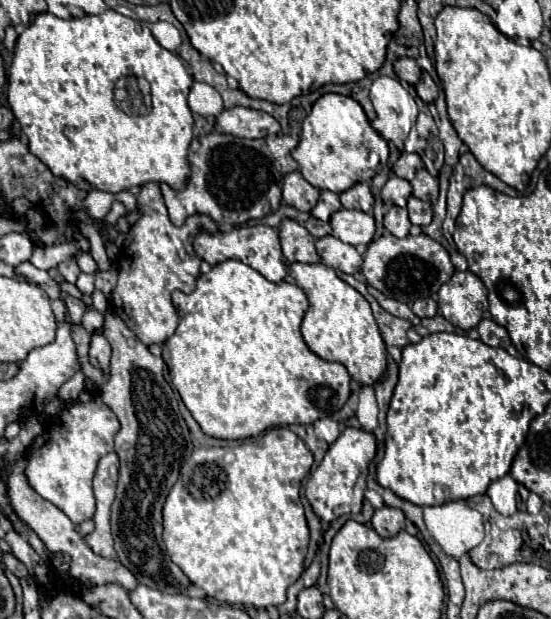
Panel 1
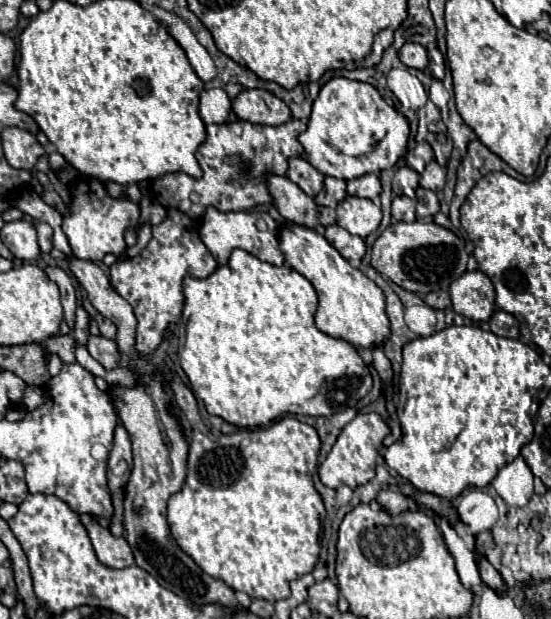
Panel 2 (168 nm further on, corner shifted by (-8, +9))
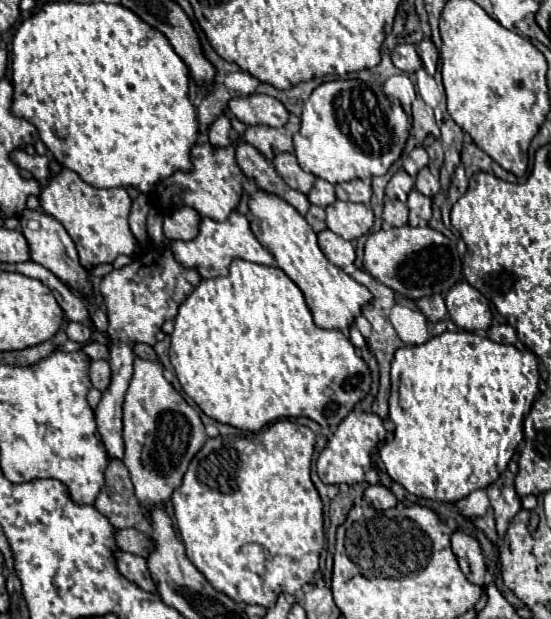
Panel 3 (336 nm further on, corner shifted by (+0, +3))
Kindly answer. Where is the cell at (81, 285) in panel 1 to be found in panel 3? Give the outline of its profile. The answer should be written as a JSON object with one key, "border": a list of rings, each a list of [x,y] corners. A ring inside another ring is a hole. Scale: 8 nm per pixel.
{"border":[[[13,151],[11,155],[20,169],[27,169],[41,183],[41,207],[47,215],[61,221],[73,243],[77,245],[79,261],[85,269],[97,267],[101,263],[113,263],[117,255],[133,257],[137,251],[135,237],[129,229],[129,195],[123,187],[115,189],[95,189],[87,185],[75,171],[59,165],[59,173],[51,173],[51,157],[47,155],[27,155],[25,151]]]}

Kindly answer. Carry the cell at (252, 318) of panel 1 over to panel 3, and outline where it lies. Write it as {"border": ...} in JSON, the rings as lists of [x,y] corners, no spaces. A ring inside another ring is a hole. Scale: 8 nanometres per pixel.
{"border":[[[235,259],[229,267],[229,275],[227,277],[213,277],[213,279],[203,279],[195,291],[179,305],[179,313],[175,317],[175,331],[171,333],[171,347],[169,347],[169,357],[171,363],[175,367],[177,379],[183,387],[183,391],[199,405],[199,409],[209,415],[211,419],[219,421],[219,423],[227,423],[231,427],[237,427],[241,431],[259,431],[265,425],[277,421],[277,419],[293,419],[293,417],[309,417],[313,421],[317,421],[321,427],[335,427],[339,425],[351,411],[353,407],[369,393],[371,389],[371,371],[369,365],[357,355],[353,343],[349,341],[349,337],[345,337],[343,331],[337,329],[319,329],[313,323],[311,311],[303,299],[303,293],[299,291],[299,287],[277,267],[267,267],[267,265],[257,265],[257,263],[249,263],[243,259]]]}

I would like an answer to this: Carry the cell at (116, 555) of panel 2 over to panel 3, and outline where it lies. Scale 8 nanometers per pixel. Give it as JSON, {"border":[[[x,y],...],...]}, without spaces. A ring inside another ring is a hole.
{"border":[[[119,549],[115,551],[115,557],[117,557],[119,571],[121,571],[129,581],[137,583],[141,589],[145,589],[145,591],[149,591],[149,593],[157,593],[157,587],[153,585],[153,579],[149,577],[149,569],[147,569],[143,557],[137,557],[137,555],[119,551]]]}

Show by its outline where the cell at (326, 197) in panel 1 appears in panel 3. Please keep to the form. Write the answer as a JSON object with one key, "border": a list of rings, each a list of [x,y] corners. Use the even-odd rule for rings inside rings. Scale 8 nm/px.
{"border":[[[317,179],[313,189],[307,193],[307,197],[309,197],[309,201],[313,205],[319,205],[319,207],[327,207],[327,205],[331,205],[337,199],[333,185],[327,183],[325,179]]]}

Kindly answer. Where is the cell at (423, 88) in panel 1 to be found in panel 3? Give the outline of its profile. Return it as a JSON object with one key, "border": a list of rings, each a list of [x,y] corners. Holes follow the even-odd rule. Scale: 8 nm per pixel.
{"border":[[[425,39],[425,41],[417,43],[415,47],[417,47],[419,57],[421,57],[421,59],[423,59],[423,63],[425,63],[427,73],[429,73],[429,75],[435,75],[437,61],[439,61],[439,51],[437,51],[437,47],[433,45],[433,41],[431,41],[431,39]]]}

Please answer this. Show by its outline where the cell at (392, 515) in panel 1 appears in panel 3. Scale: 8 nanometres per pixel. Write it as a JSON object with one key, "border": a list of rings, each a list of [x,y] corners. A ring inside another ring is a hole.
{"border":[[[377,483],[377,485],[369,485],[367,489],[365,489],[365,493],[363,493],[363,497],[365,497],[365,501],[369,503],[369,505],[373,505],[375,509],[391,509],[391,507],[395,507],[395,495],[385,487],[385,485],[381,485],[381,483]]]}

